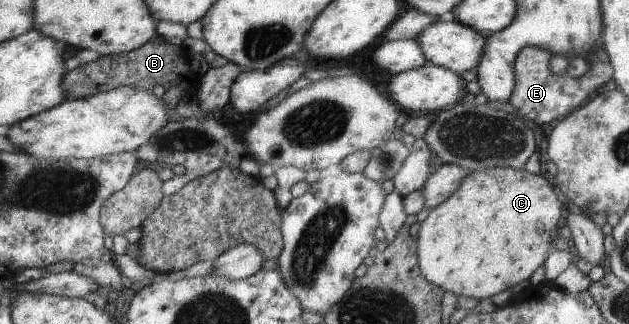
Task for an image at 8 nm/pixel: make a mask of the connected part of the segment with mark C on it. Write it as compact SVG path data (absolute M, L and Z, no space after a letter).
M487 168L484 170L471 171L461 185L435 209L429 212L429 215L422 221L421 228L417 235L418 241L418 264L422 271L423 277L431 284L439 286L443 292L451 291L455 295L463 295L463 297L475 297L475 299L482 300L503 290L509 290L520 281L529 279L533 272L545 263L549 254L555 250L553 247L553 240L559 236L560 227L563 224L561 218L561 202L559 202L558 192L553 190L553 186L549 181L539 174L533 174L526 169L513 168Z

